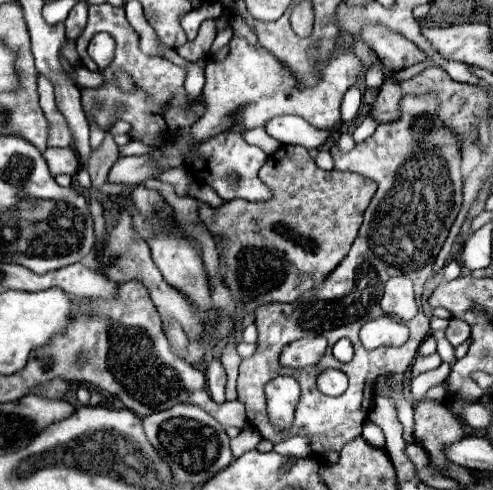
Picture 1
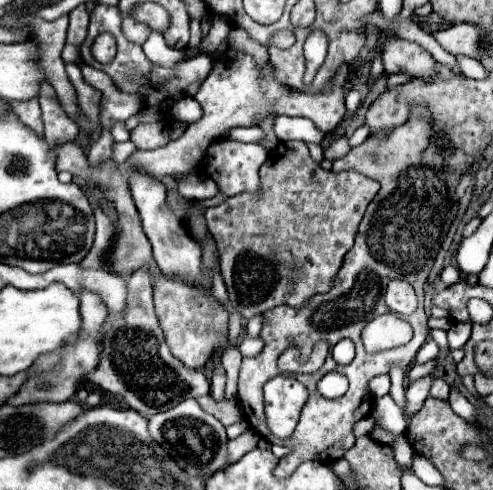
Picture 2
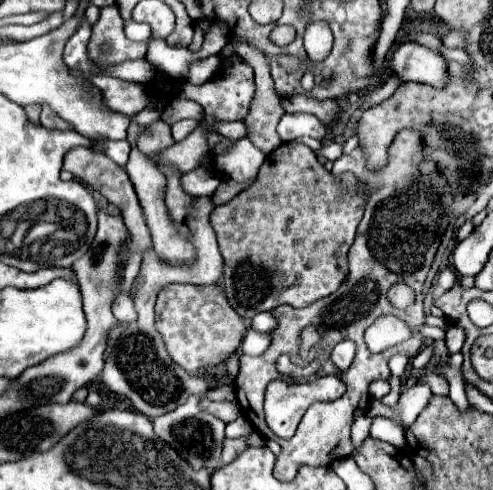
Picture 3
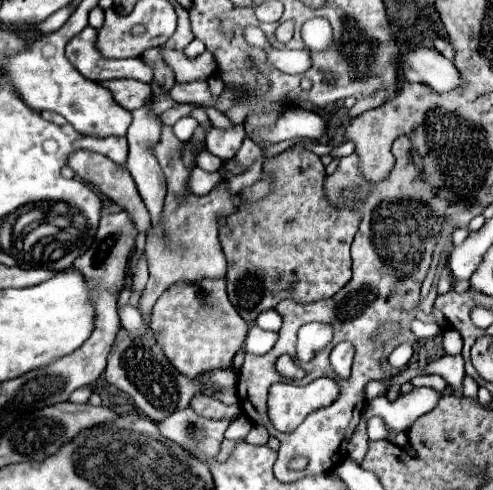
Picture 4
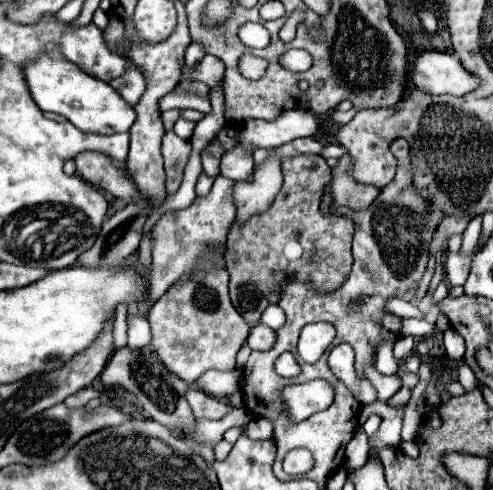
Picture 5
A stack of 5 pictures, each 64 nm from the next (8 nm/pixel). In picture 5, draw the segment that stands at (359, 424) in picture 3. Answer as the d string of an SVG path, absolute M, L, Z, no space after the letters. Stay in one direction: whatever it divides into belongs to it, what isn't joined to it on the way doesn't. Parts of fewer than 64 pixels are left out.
M360 429L354 433L354 438L346 446L346 464L348 466L364 466L368 460L370 444L368 436L364 430Z

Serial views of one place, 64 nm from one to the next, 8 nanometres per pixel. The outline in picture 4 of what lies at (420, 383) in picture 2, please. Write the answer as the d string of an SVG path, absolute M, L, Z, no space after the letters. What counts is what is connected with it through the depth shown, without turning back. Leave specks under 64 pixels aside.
M414 388L402 394L396 402L388 402L384 396L374 398L366 404L362 418L368 420L372 416L380 416L392 432L402 432L408 430L416 422L416 418L430 412L436 406L438 398L440 394L432 388Z

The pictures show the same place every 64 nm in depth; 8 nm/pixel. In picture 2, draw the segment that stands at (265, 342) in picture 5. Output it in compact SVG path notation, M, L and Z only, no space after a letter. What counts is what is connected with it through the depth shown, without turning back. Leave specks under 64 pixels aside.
M246 336L246 338L238 344L238 350L242 352L242 356L256 356L256 354L262 350L262 340L260 340L260 338L250 338L250 336Z

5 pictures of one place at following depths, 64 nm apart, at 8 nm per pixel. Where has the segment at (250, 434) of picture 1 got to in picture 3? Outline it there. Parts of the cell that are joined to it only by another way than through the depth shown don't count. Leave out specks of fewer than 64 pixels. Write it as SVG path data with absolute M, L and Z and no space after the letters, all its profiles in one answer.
M248 436L236 438L236 440L224 440L224 450L222 450L222 464L230 464L232 460L236 460L236 456L240 452L244 452L244 448L248 448Z

